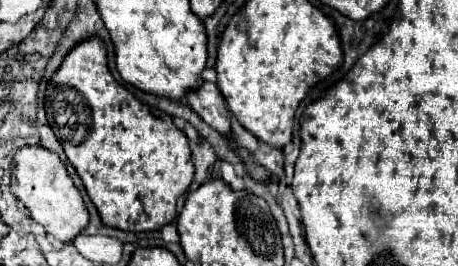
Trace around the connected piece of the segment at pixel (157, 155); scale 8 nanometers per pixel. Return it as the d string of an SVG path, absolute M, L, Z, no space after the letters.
M87 38L83 42L79 42L77 46L71 48L71 52L65 54L61 66L57 68L57 72L53 74L53 78L49 80L47 84L47 90L45 90L45 114L47 114L47 120L49 120L49 126L51 130L55 132L57 140L63 144L63 150L67 154L67 160L73 164L73 168L77 170L79 178L83 180L83 186L87 190L87 196L91 198L91 202L95 204L101 220L105 226L115 226L115 228L121 228L121 230L133 230L133 232L147 232L147 230L159 230L161 226L169 224L175 220L177 216L177 198L181 194L187 192L189 184L193 182L193 162L191 162L191 150L189 150L189 140L185 136L183 130L179 130L173 122L173 118L165 112L153 112L151 106L139 102L131 90L127 90L125 86L117 84L115 78L111 76L109 68L107 68L107 50L105 50L105 44L101 42L101 38Z

